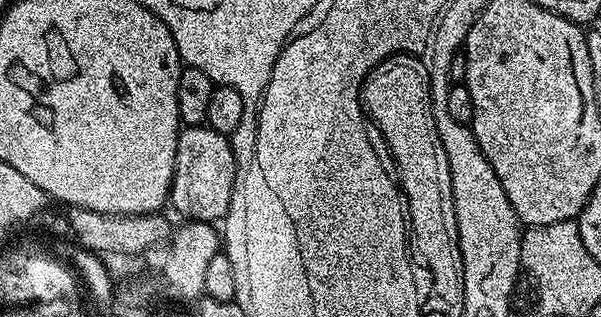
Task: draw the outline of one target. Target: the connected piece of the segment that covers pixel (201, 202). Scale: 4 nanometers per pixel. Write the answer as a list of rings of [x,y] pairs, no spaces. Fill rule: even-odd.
[[[206,124],[192,125],[184,128],[177,139],[177,155],[175,156],[175,174],[171,180],[170,208],[175,208],[190,221],[206,221],[219,223],[229,211],[230,196],[233,193],[235,179],[235,160],[230,136],[207,128]]]

